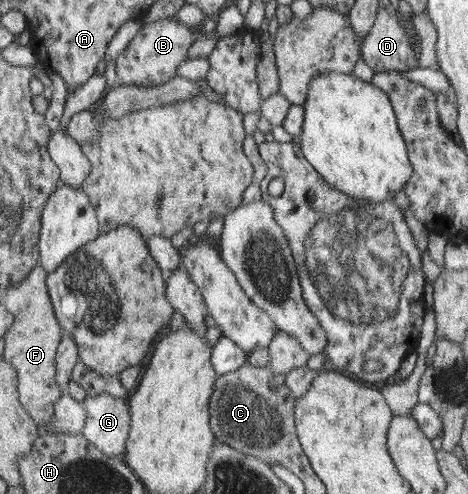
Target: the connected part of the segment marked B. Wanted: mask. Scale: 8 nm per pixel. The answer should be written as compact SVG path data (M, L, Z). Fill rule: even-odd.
M172 18L144 23L142 28L119 54L116 60L116 73L123 85L144 87L161 86L178 76L179 65L189 59L189 46L193 44L193 32L187 25Z

